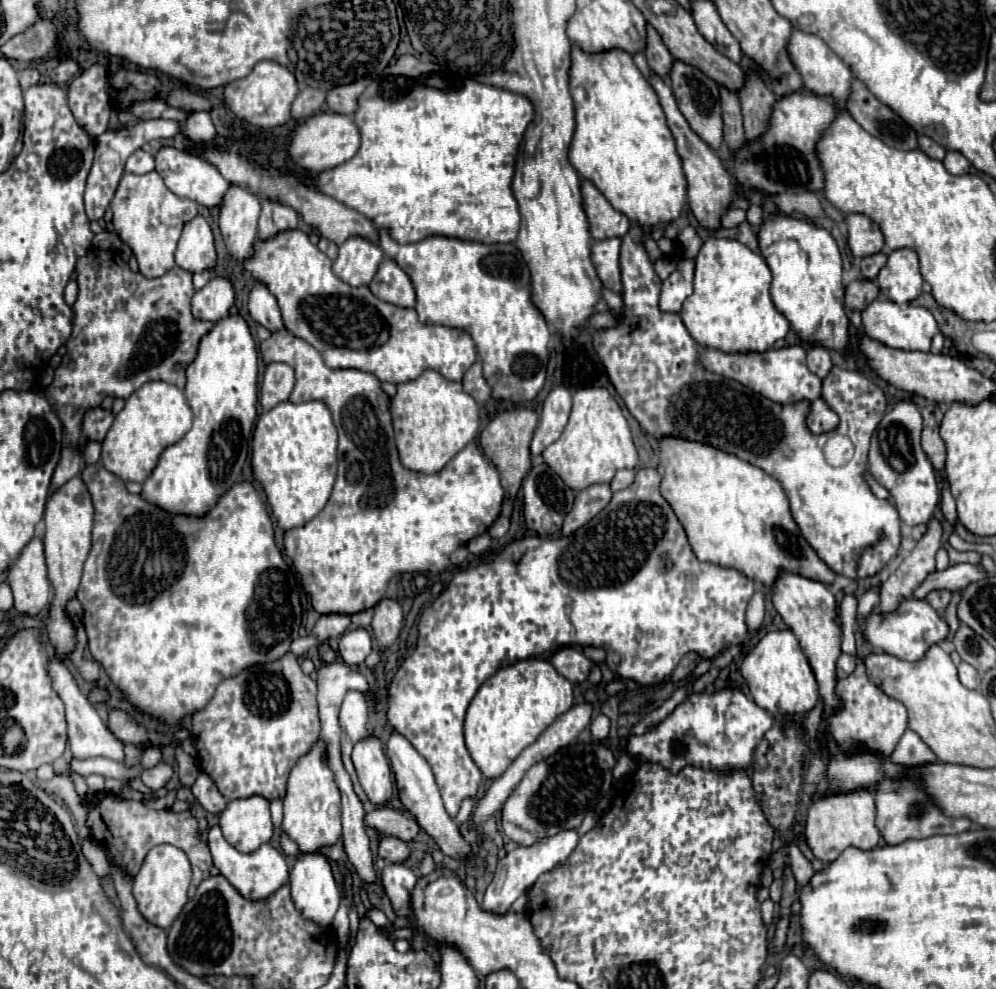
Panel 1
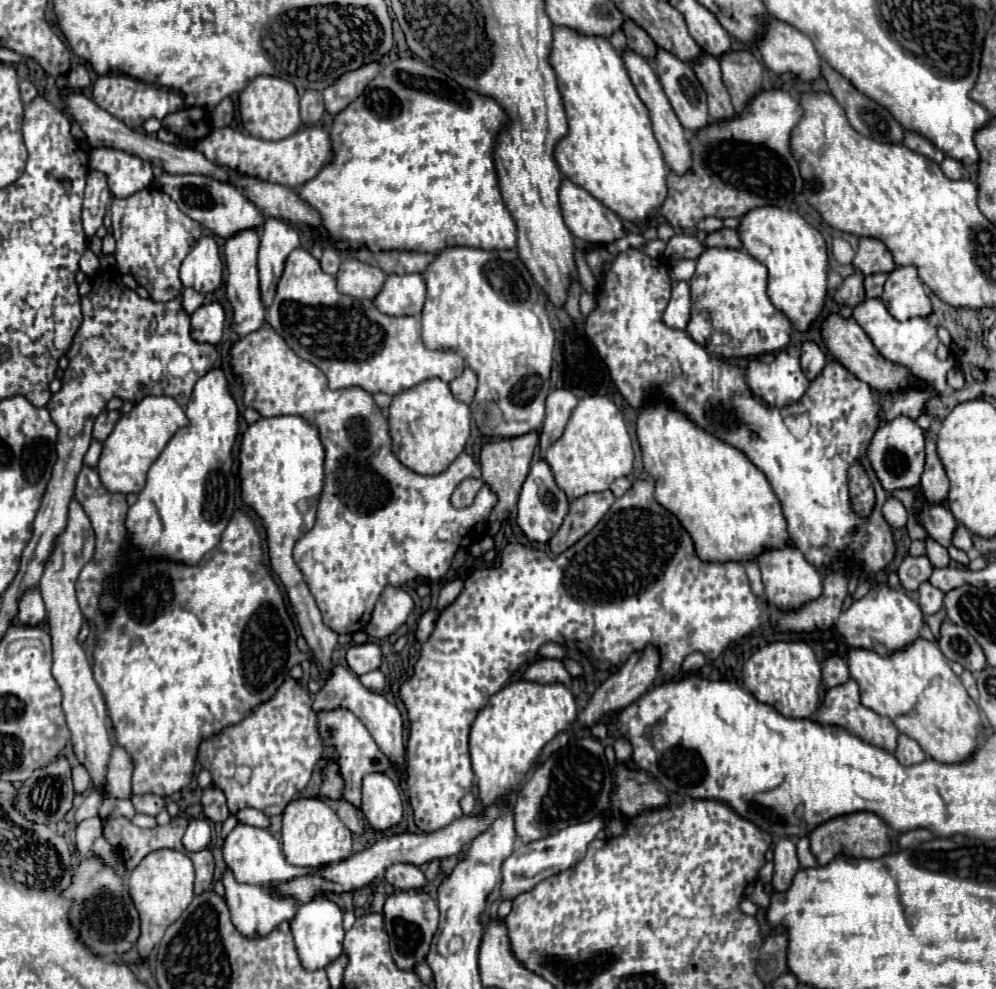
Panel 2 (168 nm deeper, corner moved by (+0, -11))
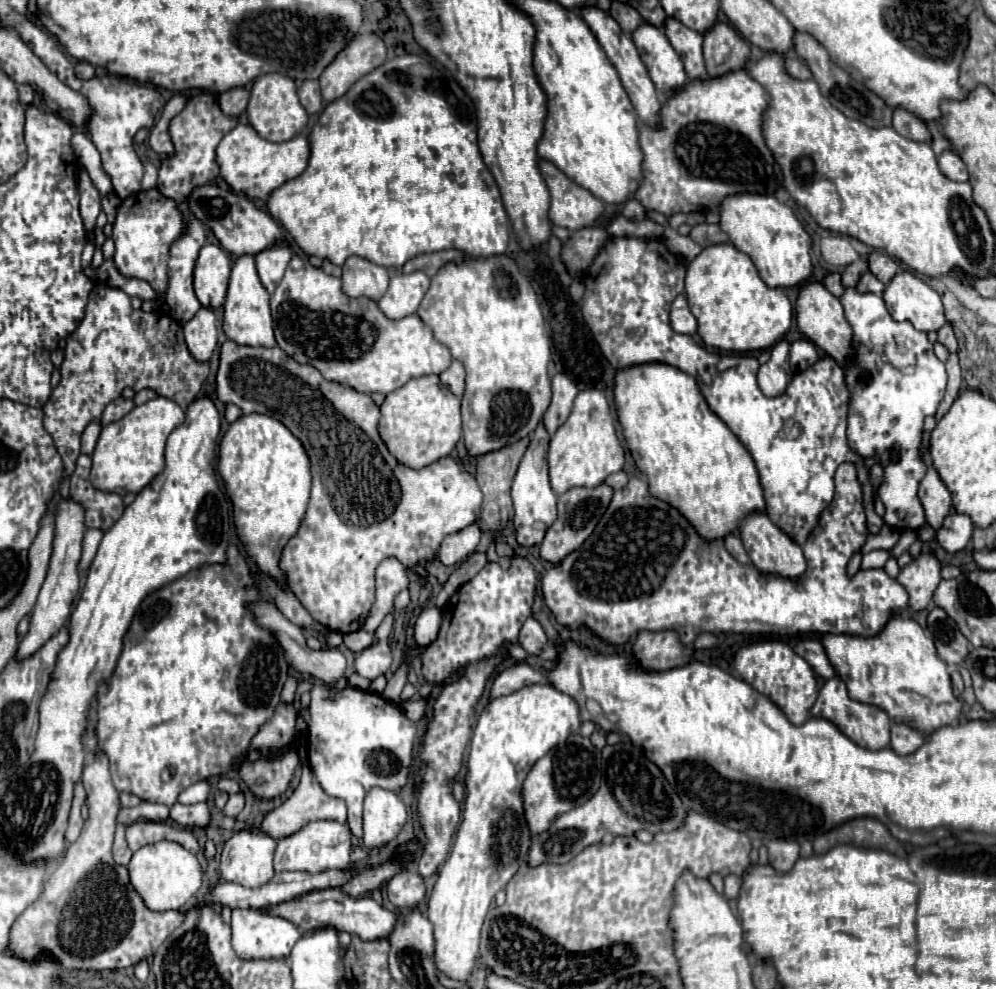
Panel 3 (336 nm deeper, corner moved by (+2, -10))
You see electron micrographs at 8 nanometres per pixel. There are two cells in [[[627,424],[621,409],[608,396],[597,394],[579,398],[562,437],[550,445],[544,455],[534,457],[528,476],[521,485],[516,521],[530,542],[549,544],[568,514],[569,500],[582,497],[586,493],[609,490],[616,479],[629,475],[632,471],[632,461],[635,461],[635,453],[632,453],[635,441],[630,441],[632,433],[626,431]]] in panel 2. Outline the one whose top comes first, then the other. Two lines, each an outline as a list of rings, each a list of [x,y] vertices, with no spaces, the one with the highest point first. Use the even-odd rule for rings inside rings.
[[[597,394],[579,398],[562,437],[550,445],[542,455],[550,465],[558,487],[564,491],[569,500],[582,497],[586,493],[609,490],[611,483],[616,479],[629,475],[628,473],[632,471],[632,461],[635,461],[635,453],[632,453],[635,441],[630,441],[632,433],[626,431],[627,424],[621,409],[608,396]]]
[[[542,456],[534,457],[528,476],[525,477],[517,502],[516,521],[520,530],[530,542],[549,544],[552,536],[562,526],[564,517],[568,514],[569,499],[554,480],[548,462]]]

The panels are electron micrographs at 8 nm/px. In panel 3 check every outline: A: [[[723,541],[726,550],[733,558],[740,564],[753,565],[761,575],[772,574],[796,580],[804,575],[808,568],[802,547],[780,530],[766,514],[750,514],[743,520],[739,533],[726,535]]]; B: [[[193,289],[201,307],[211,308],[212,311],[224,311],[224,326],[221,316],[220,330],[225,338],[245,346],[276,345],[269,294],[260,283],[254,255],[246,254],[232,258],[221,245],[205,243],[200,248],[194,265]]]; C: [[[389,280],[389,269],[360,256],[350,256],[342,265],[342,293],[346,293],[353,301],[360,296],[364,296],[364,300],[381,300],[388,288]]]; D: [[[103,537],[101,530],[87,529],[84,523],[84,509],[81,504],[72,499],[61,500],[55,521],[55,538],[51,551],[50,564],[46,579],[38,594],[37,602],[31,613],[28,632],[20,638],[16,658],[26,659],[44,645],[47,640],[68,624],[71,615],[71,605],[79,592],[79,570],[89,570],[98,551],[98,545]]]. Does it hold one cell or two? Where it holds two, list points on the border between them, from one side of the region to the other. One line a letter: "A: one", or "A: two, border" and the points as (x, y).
A: two, border (738, 534), (744, 549), (751, 564)
B: two, border (233, 258), (227, 284), (221, 309)
C: one
D: two, border (87, 529), (82, 534), (80, 558), (77, 563), (79, 569)

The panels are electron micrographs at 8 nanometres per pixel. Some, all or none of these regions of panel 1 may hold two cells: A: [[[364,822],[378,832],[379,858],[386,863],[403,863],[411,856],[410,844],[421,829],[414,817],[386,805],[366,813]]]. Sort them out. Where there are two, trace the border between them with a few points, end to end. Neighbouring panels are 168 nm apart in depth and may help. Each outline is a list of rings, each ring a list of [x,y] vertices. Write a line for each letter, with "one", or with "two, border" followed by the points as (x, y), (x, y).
A: two, border (379, 835), (395, 835), (409, 844)

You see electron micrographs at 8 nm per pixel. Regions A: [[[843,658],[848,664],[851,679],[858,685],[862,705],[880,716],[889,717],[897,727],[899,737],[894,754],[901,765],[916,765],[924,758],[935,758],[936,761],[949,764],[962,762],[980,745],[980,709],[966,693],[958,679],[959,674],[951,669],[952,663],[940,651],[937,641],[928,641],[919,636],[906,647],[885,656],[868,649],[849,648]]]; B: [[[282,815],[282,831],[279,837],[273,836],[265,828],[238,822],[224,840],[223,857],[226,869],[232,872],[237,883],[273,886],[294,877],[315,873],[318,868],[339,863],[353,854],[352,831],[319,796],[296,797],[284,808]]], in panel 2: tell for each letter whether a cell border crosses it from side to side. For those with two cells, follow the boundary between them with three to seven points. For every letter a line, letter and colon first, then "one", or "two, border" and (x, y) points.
A: two, border (899, 734), (911, 736), (927, 757)
B: two, border (279, 836), (280, 849), (287, 862), (293, 866), (317, 868)

